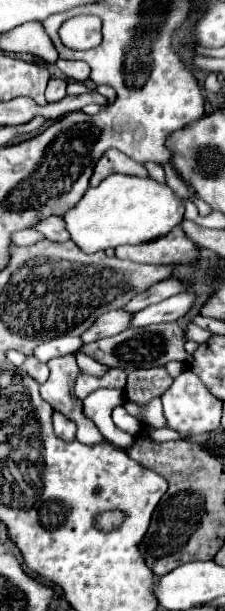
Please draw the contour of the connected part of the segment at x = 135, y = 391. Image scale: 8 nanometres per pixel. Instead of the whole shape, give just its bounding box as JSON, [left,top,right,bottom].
[125,367,171,407]

